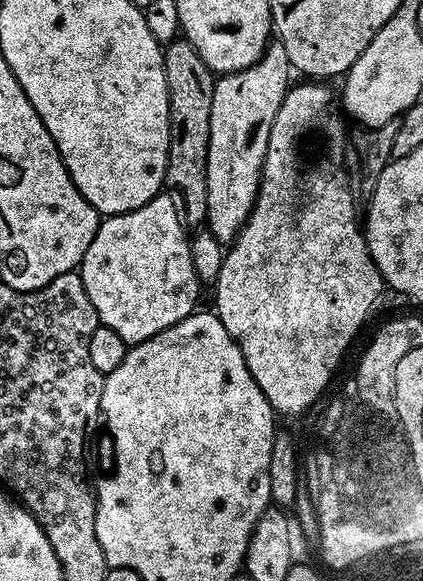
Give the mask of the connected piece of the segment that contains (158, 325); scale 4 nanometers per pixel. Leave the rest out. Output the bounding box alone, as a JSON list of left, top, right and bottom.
[81,195,201,347]

